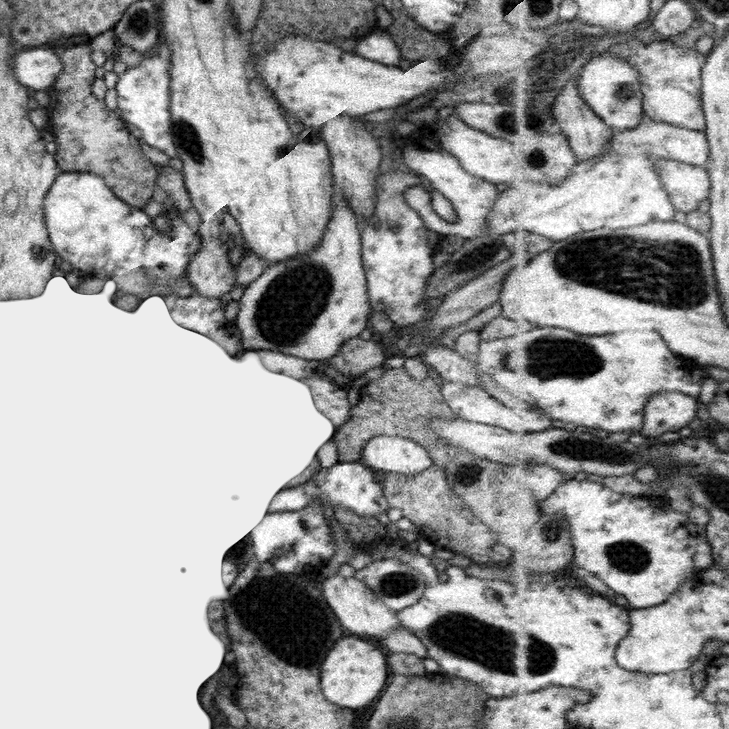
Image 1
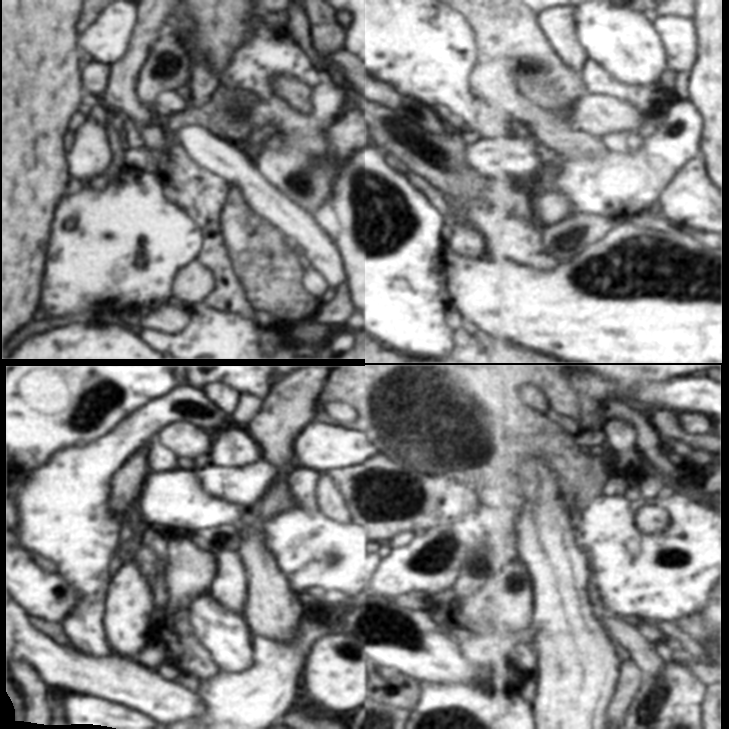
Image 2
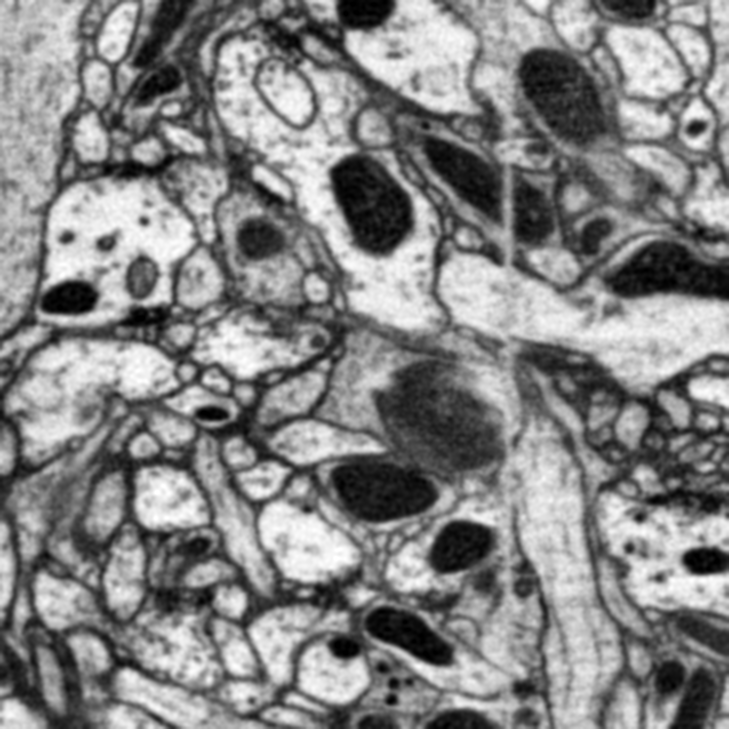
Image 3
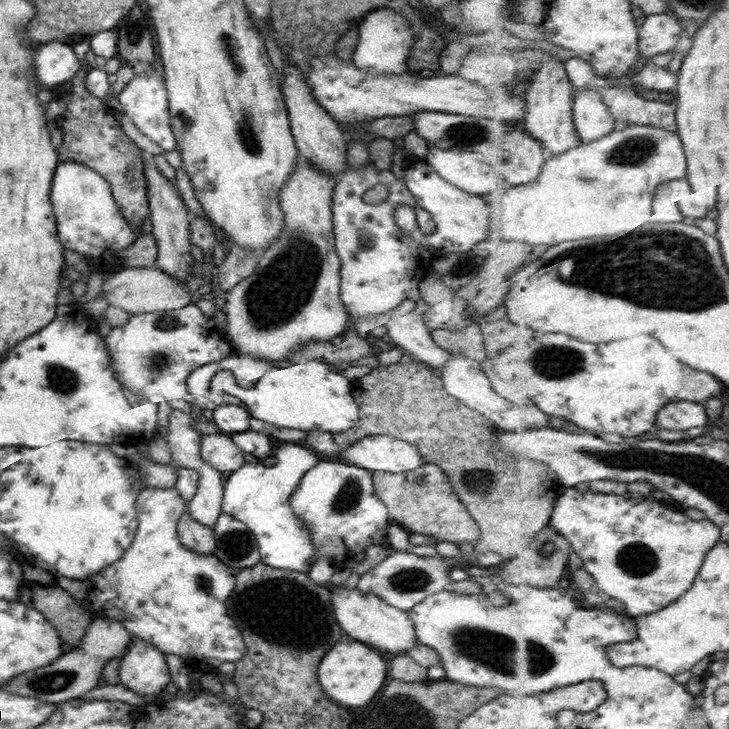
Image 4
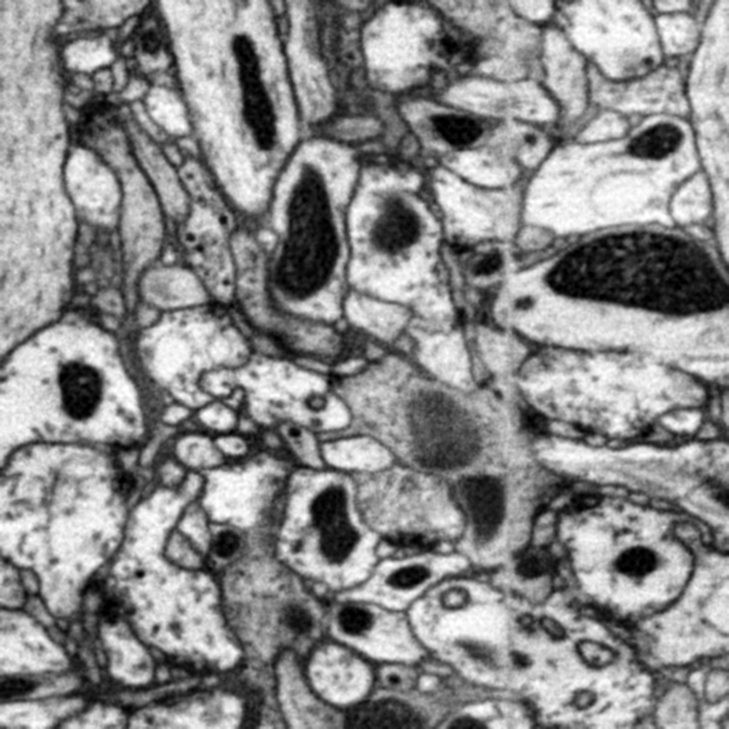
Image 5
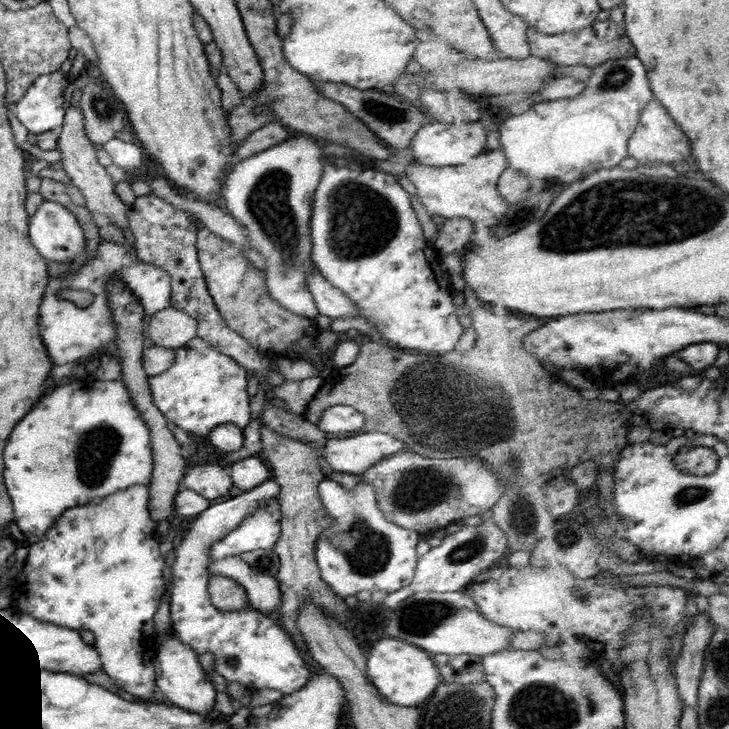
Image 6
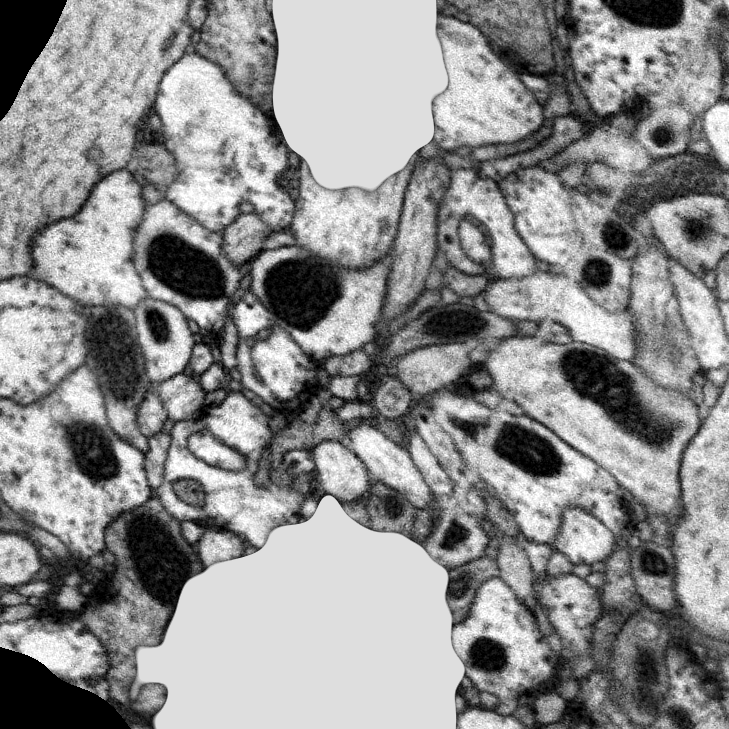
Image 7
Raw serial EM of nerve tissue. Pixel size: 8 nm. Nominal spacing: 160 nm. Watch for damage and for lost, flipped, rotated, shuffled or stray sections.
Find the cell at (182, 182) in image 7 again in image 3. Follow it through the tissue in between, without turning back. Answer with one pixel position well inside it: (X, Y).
(90, 139)

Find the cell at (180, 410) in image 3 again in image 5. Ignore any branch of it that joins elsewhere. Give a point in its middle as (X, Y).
(59, 510)

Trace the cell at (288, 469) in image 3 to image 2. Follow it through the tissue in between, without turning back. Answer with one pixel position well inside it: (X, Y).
(245, 486)

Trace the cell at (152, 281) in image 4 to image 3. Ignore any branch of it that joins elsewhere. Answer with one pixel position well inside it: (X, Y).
(199, 282)

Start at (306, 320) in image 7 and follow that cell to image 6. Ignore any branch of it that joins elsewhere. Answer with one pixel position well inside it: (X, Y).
(271, 193)

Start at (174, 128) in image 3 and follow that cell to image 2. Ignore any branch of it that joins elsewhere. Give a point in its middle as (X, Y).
(218, 156)

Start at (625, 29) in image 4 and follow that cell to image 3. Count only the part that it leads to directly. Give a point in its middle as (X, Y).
(652, 70)

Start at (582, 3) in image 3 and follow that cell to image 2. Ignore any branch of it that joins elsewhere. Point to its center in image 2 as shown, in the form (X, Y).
(560, 25)

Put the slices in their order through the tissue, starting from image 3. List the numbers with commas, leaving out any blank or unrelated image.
3, 2, 6, 5, 4, 1, 7

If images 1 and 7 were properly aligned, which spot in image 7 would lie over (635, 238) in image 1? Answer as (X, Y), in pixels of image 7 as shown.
(649, 379)

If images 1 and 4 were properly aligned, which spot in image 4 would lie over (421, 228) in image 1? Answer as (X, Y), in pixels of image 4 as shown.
(397, 241)

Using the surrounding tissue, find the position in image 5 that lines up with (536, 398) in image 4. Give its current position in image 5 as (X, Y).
(524, 403)

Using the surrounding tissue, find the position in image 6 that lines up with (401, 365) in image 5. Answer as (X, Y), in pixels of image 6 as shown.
(400, 357)

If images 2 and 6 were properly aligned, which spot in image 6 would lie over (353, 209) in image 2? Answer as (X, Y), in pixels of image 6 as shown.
(322, 221)

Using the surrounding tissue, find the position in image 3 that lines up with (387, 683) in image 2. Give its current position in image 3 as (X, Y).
(395, 683)

